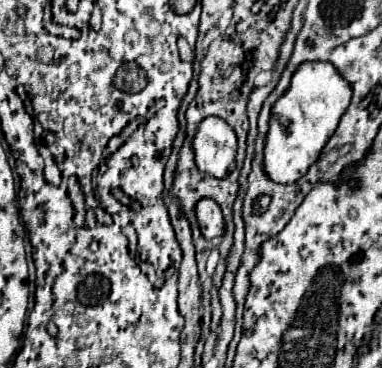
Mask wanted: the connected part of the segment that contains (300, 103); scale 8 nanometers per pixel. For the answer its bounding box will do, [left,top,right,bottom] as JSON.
[265,61,351,183]

